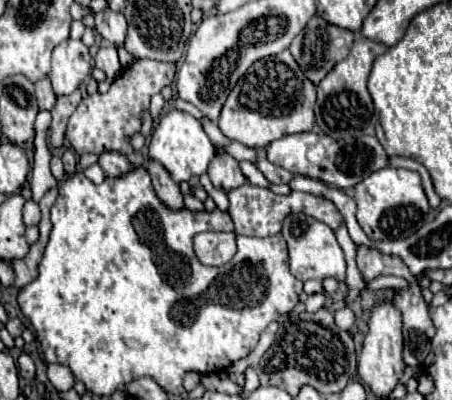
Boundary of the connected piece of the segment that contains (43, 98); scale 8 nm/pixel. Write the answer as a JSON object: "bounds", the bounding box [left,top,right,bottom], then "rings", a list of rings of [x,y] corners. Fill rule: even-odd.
{"bounds":[35,78,57,110],"rings":[[[49,78],[41,80],[35,84],[35,92],[37,92],[37,102],[39,102],[39,110],[51,110],[55,106],[57,96],[53,94],[53,88],[49,84]]]}

